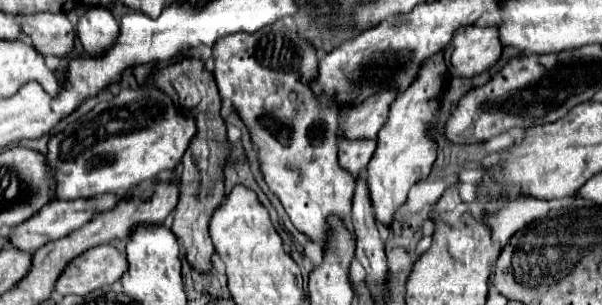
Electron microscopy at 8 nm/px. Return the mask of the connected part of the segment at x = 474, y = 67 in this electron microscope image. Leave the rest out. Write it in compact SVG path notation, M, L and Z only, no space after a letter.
M466 27L456 33L450 49L448 73L452 77L474 77L490 69L502 55L502 43L496 27Z

